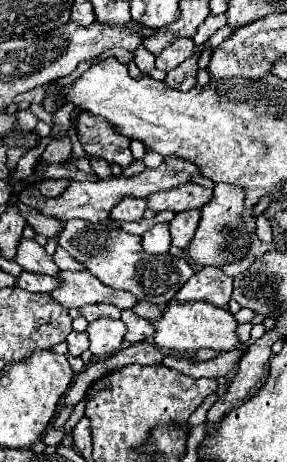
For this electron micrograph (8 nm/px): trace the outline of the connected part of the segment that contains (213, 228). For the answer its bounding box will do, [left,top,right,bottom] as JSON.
[185,184,257,268]

